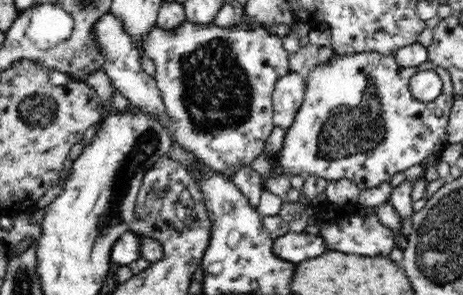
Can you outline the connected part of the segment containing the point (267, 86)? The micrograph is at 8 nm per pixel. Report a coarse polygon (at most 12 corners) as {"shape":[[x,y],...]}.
{"shape":[[184,21],[153,60],[177,147],[233,176],[290,71],[267,29]]}

